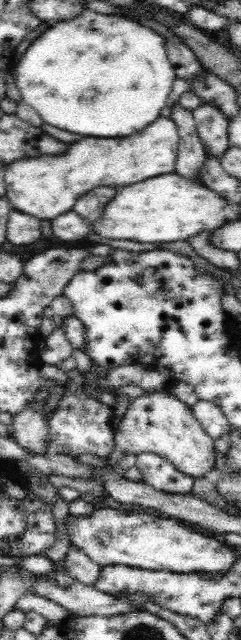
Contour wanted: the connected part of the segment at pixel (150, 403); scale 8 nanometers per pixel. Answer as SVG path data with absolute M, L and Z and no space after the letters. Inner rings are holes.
M145 390L143 396L131 398L114 440L115 450L106 459L111 467L120 463L121 458L128 453L155 452L165 456L183 474L196 479L217 467L219 461L219 454L213 447L214 439L201 427L192 409L169 391Z

